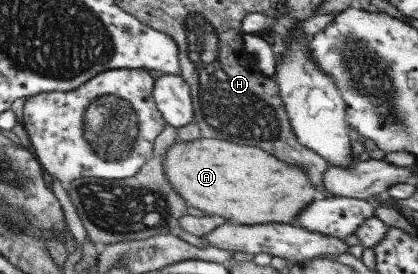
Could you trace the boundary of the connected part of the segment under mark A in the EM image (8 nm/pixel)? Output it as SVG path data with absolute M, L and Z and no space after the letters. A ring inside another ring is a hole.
M204 137L189 142L178 140L165 151L163 161L165 176L178 195L182 195L192 207L206 211L211 216L217 215L229 219L231 223L242 225L292 224L305 206L319 198L320 193L303 168L280 163L276 157L268 155L258 147Z

